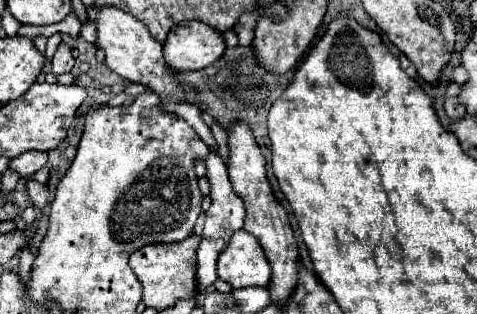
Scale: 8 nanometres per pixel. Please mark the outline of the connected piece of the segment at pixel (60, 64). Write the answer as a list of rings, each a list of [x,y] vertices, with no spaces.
[[[65,43],[59,45],[55,57],[51,59],[51,67],[53,67],[53,73],[55,73],[55,75],[63,75],[63,73],[73,71],[75,59],[73,59],[73,55],[71,55],[69,45],[65,45]]]

